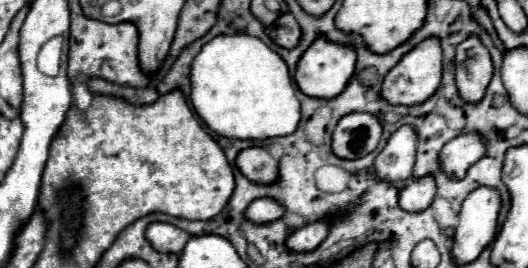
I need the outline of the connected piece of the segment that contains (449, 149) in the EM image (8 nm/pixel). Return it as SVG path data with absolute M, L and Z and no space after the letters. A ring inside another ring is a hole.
M460 134L450 140L440 150L440 166L442 170L454 178L462 180L472 164L476 164L484 154L484 138L478 134Z

